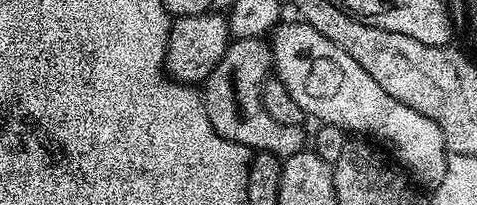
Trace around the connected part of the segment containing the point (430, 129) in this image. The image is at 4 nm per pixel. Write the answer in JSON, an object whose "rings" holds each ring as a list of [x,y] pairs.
{"rings":[[[279,22],[272,31],[272,67],[276,75],[278,71],[278,79],[286,86],[295,103],[293,106],[305,111],[311,120],[319,119],[319,124],[331,123],[347,133],[359,131],[362,134],[359,136],[379,139],[395,147],[399,161],[419,184],[427,183],[430,189],[438,187],[440,181],[444,181],[448,152],[436,121],[428,121],[428,117],[416,113],[416,109],[408,109],[408,105],[388,97],[388,93],[352,61],[349,53],[312,29],[312,25],[293,22]]]}

